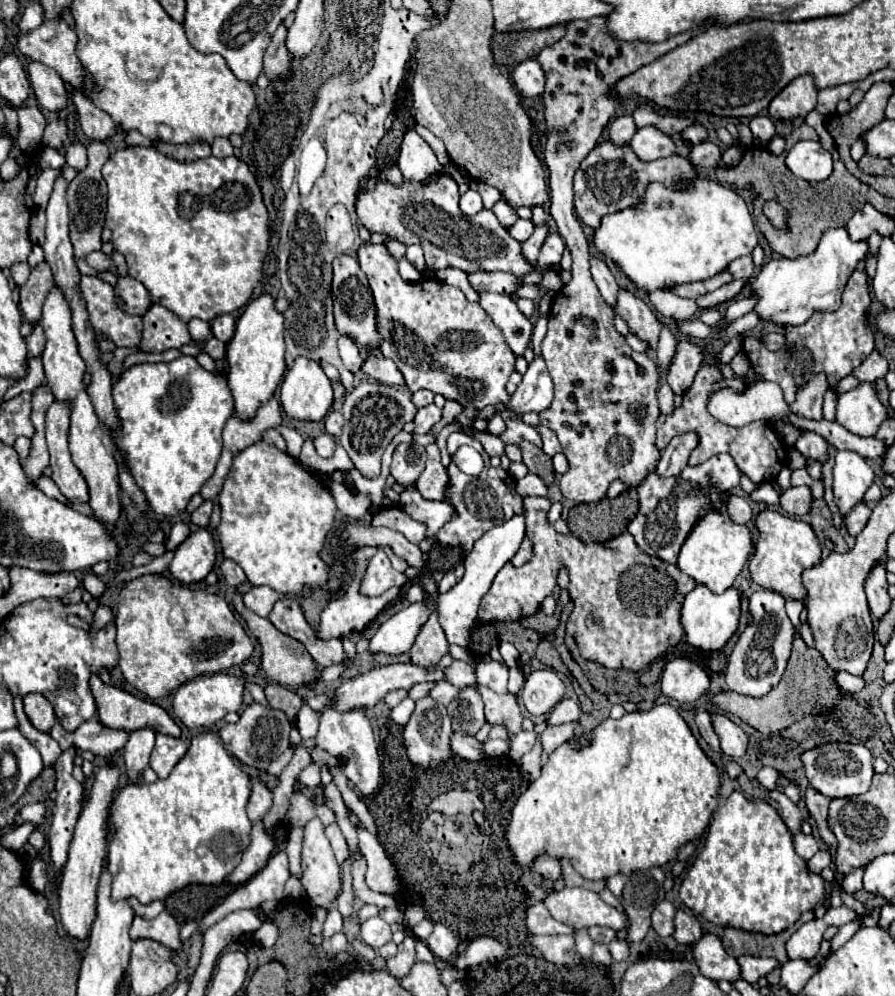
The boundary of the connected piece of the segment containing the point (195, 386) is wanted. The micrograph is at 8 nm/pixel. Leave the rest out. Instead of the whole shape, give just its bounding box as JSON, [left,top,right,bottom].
[112,355,234,517]

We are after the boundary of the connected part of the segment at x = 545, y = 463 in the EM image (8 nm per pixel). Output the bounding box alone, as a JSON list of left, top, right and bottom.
[518,441,554,485]

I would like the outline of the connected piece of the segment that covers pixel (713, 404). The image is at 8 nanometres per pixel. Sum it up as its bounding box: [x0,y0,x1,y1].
[708,381,790,427]

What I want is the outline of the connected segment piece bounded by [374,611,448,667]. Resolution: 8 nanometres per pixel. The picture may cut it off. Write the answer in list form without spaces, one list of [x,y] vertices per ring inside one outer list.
[[[430,613],[428,621],[422,625],[414,645],[410,651],[402,653],[402,655],[386,655],[386,653],[376,653],[374,661],[380,665],[388,665],[388,663],[418,663],[424,667],[436,665],[442,655],[448,653],[448,641],[444,635],[444,629],[438,621],[438,613]]]

